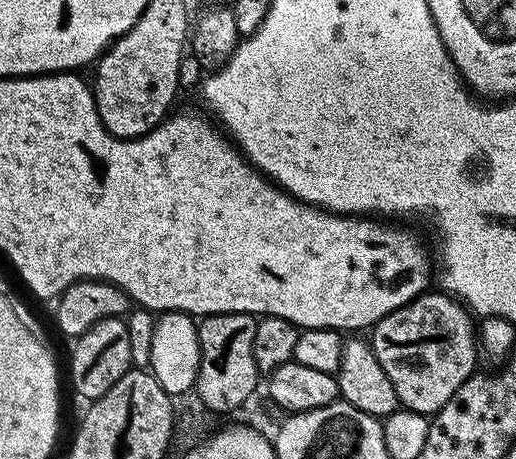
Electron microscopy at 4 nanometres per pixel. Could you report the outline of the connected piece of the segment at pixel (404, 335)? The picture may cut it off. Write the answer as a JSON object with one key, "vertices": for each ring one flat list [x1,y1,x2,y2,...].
{"vertices":[[427,291,420,294,415,301,409,301,404,307,384,315,378,324,373,326,372,338,373,351,380,367,392,381,398,396,398,403,401,408,408,409,412,413,425,413,433,415,456,395,458,388,474,376,480,356,479,330,476,328,475,318,469,309,456,297,451,297,445,291]]}

